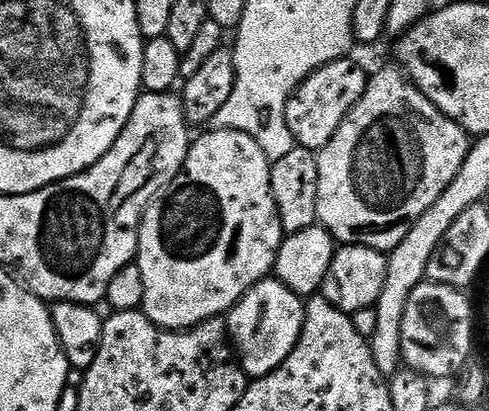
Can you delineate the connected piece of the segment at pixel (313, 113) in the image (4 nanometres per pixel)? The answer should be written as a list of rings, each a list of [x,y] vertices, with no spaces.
[[[353,58],[324,64],[312,72],[294,90],[285,107],[285,121],[294,141],[300,147],[310,150],[325,148],[327,142],[331,142],[335,130],[339,130],[343,118],[347,118],[347,114],[359,102],[359,98],[365,92],[366,83],[367,72],[364,72]]]

